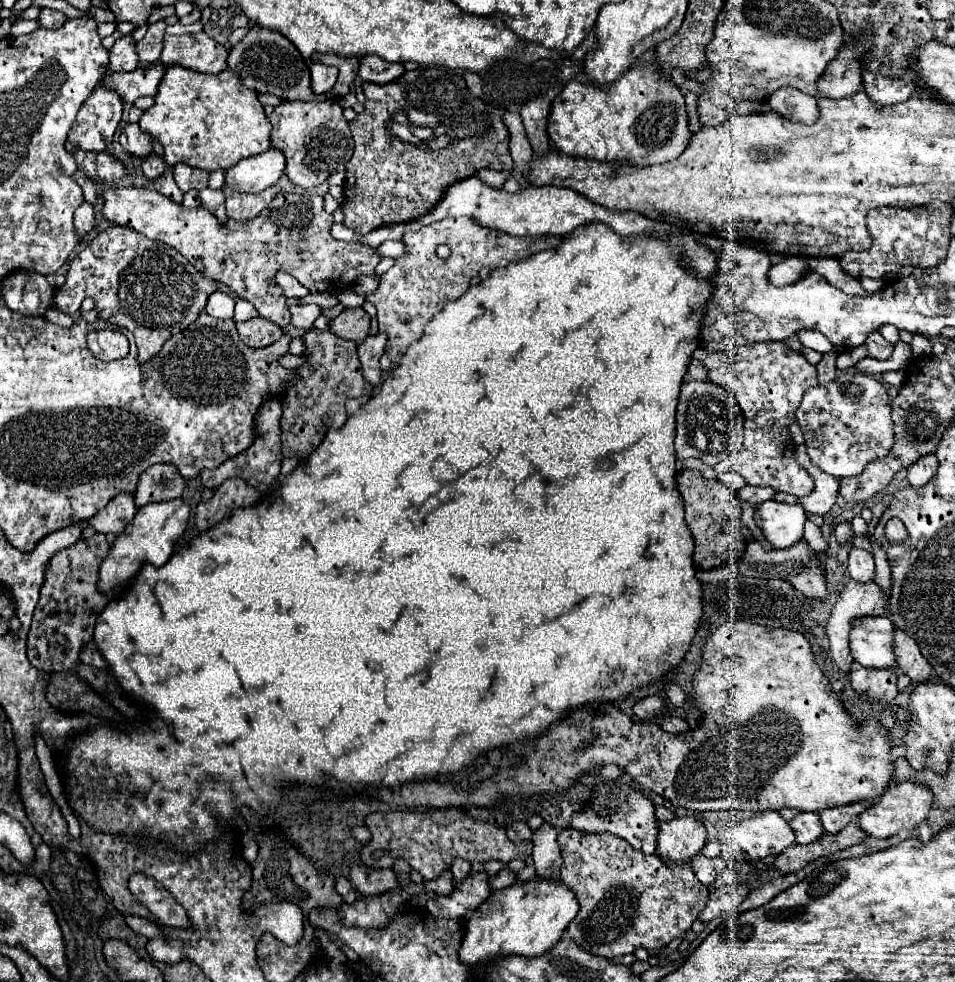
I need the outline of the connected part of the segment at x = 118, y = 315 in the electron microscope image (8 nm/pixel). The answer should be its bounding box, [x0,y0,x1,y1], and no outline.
[55,226,217,362]

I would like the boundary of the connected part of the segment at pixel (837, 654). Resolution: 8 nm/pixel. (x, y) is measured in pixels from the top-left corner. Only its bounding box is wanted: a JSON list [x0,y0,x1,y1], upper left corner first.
[827,579,885,672]

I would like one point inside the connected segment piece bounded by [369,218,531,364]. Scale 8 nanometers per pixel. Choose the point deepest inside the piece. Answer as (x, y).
(420, 284)

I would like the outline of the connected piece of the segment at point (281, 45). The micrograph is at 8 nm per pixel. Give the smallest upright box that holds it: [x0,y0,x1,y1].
[227,26,359,100]

